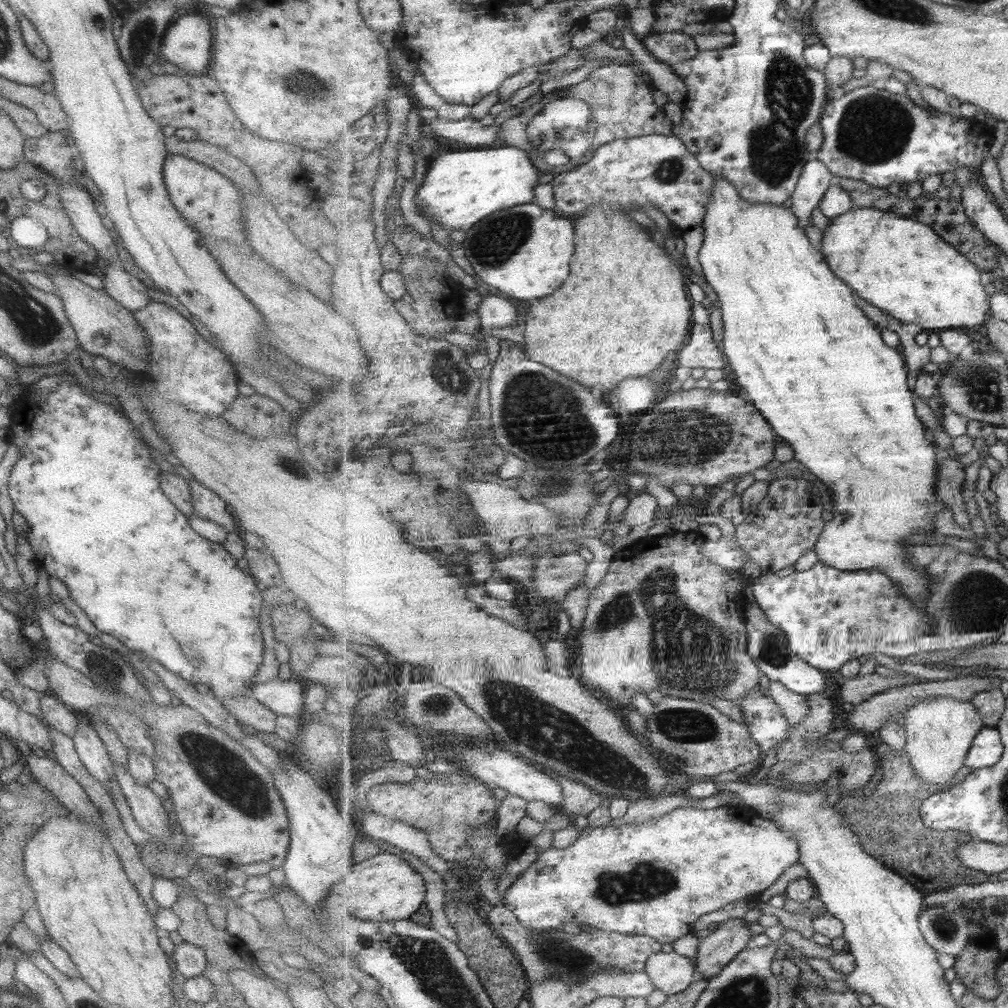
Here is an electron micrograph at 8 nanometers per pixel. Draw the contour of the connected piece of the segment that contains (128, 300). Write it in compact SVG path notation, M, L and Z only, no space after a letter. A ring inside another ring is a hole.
M119 264L109 266L104 274L105 292L124 308L134 312L142 310L152 301L143 282L126 272Z

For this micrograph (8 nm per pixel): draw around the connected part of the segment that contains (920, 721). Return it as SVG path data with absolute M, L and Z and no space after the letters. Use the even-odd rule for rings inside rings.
M951 697L917 703L907 713L904 726L909 733L906 751L913 761L914 769L922 778L938 786L952 782L956 772L967 766L966 762L976 739L986 728L981 710L974 702Z

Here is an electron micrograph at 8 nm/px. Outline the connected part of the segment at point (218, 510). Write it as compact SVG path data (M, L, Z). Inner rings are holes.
M194 478L188 480L188 484L192 492L192 501L194 501L194 514L220 524L229 533L239 532L237 520L232 517L232 514L228 513L226 501Z

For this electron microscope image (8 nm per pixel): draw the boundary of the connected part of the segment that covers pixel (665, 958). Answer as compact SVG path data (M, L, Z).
M675 950L654 954L646 966L646 972L656 987L669 996L688 991L699 978L697 961Z

